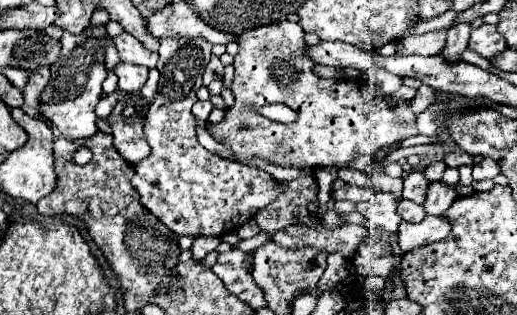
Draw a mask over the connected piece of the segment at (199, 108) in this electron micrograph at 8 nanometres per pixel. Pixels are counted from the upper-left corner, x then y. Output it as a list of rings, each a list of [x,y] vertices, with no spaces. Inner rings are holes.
[[[198,101],[198,103],[192,107],[192,113],[194,113],[194,117],[196,117],[198,121],[206,123],[208,117],[210,117],[210,111],[212,111],[212,109],[214,109],[214,105],[212,105],[210,101]]]

